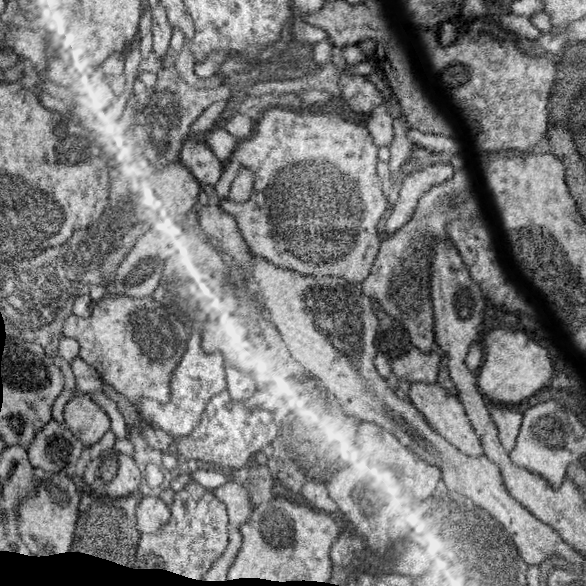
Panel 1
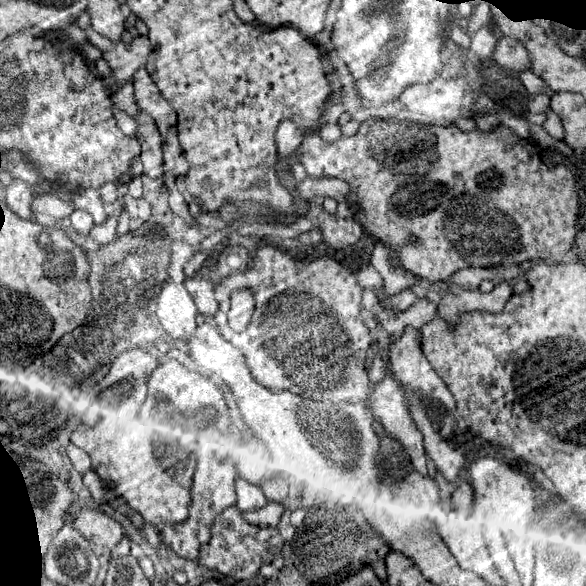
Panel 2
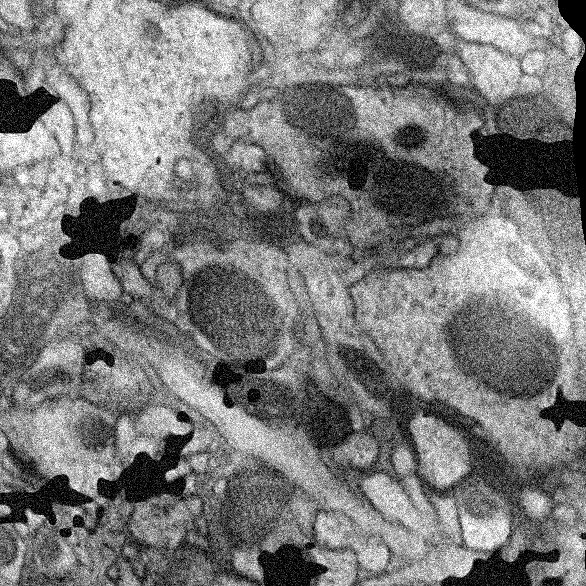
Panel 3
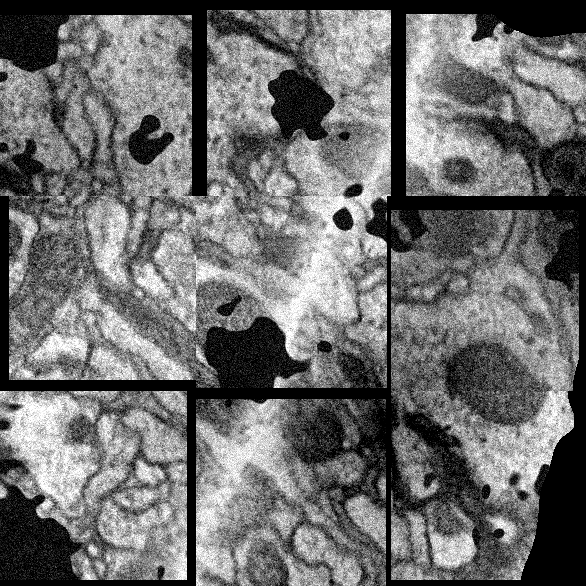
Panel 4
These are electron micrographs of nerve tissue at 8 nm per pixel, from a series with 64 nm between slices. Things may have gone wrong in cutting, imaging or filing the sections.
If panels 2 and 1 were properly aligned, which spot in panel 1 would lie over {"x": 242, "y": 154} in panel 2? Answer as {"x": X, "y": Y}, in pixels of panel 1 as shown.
{"x": 251, "y": 24}

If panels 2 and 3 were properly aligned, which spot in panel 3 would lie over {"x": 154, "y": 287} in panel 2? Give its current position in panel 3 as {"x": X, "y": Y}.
{"x": 79, "y": 269}

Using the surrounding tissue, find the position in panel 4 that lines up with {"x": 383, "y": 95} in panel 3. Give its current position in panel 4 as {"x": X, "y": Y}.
{"x": 430, "y": 124}

